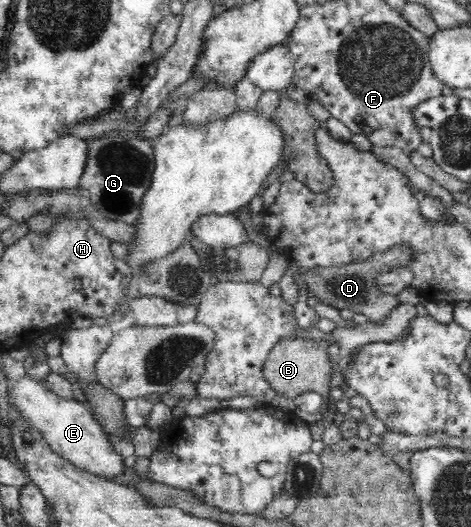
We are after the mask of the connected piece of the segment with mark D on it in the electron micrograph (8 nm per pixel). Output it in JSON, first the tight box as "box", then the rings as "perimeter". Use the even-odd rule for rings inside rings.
{"box":[300,244,412,325],"perimeter":[[[405,244],[390,248],[386,252],[380,252],[371,259],[360,263],[348,264],[348,266],[336,266],[335,268],[318,268],[315,272],[308,272],[300,276],[308,285],[307,290],[311,292],[324,305],[336,309],[350,309],[354,313],[365,315],[370,323],[384,325],[393,316],[394,307],[401,304],[398,297],[384,294],[375,286],[375,278],[379,272],[389,269],[394,265],[405,265],[412,260],[412,252]]]}

